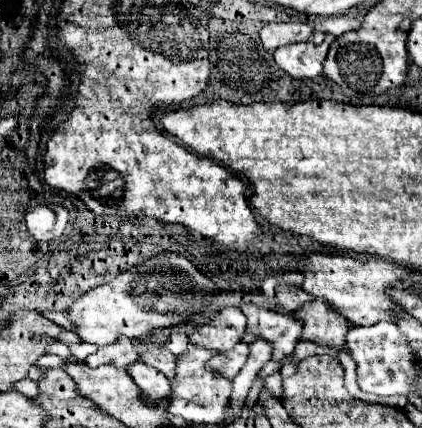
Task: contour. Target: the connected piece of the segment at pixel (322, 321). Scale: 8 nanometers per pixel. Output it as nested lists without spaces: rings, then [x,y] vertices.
[[[321,298],[307,302],[293,314],[305,322],[303,340],[311,340],[319,346],[337,348],[345,354],[351,354],[347,348],[347,332],[353,328],[353,322],[343,318],[333,306]]]

